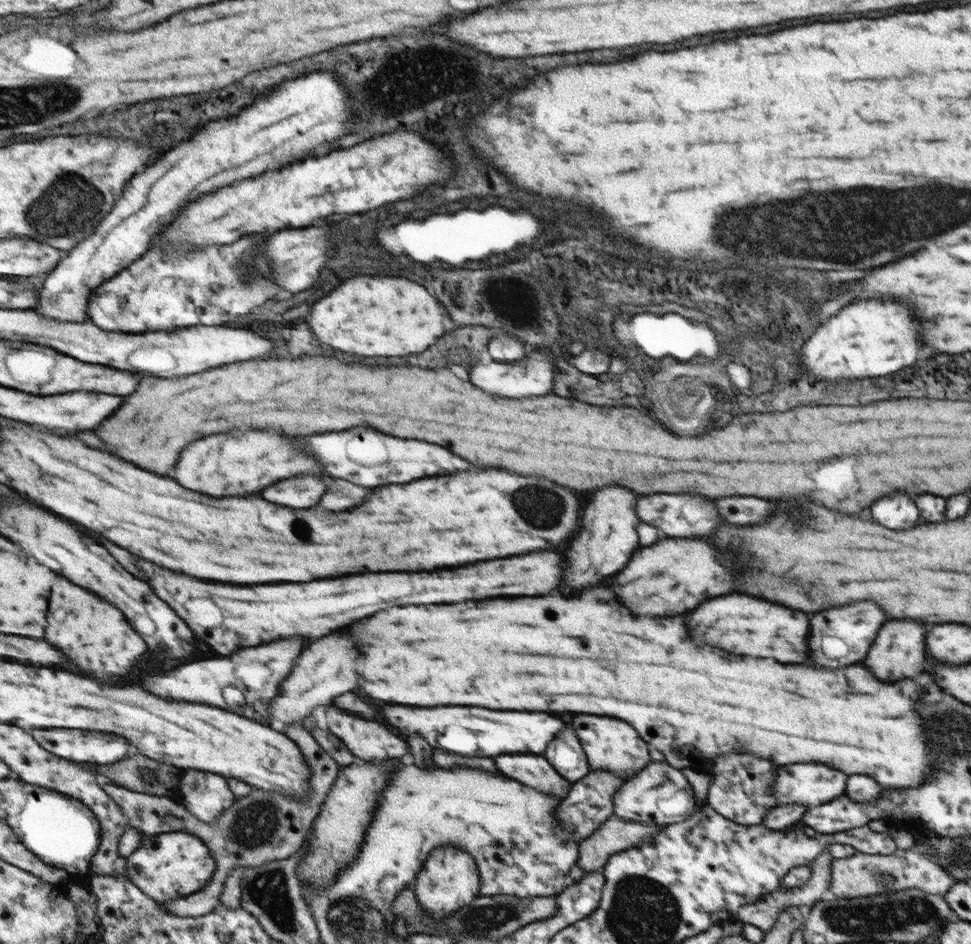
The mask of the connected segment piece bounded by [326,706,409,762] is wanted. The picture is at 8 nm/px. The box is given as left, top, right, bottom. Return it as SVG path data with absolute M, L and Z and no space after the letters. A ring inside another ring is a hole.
M327 706L328 730L339 736L353 756L367 760L387 760L409 754L409 746L379 722L367 722L343 708Z

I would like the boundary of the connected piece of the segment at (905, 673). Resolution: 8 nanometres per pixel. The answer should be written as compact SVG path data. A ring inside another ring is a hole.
M891 620L877 632L877 644L873 644L873 652L869 652L869 660L863 660L861 664L869 664L877 676L885 676L885 680L901 680L901 678L913 678L915 674L923 672L923 650L925 650L925 634L927 624L915 622L915 620Z

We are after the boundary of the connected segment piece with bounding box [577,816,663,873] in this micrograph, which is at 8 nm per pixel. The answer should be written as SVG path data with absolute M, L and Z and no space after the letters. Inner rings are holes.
M609 816L587 838L579 841L580 859L577 864L583 873L601 871L611 854L647 841L661 827L663 824L643 826Z

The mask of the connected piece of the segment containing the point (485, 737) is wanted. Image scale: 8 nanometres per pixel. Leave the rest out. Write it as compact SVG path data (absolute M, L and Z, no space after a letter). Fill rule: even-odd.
M381 706L385 722L399 728L403 734L423 734L433 748L445 746L447 752L461 756L497 756L505 752L543 752L549 740L563 730L563 722L541 712L503 712L487 708L409 708Z

